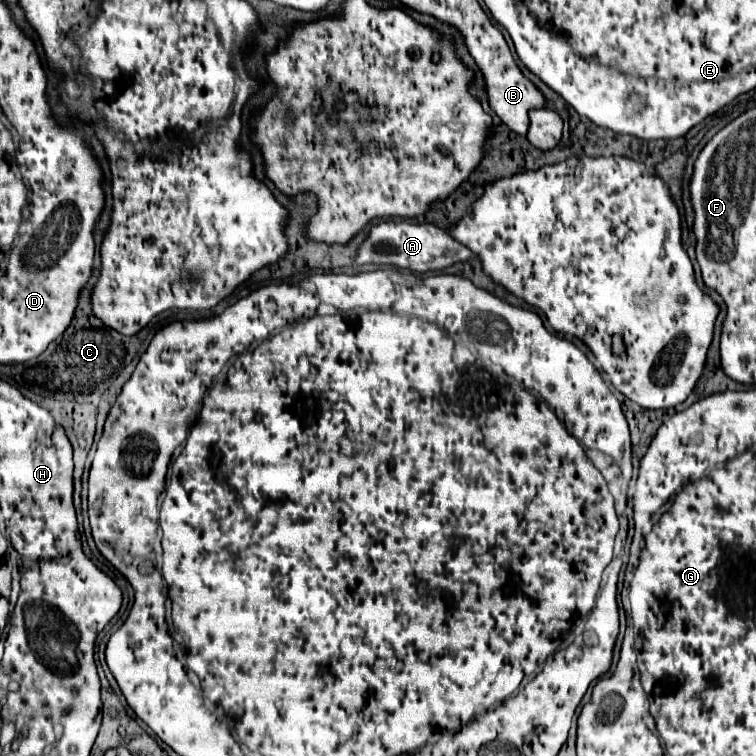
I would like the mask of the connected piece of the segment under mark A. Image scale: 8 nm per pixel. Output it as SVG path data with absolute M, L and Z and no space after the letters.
M409 220L382 221L371 228L369 238L361 244L357 264L381 264L381 266L397 266L411 272L429 272L441 270L455 262L467 262L475 254L451 238L451 234L433 224L411 224Z

